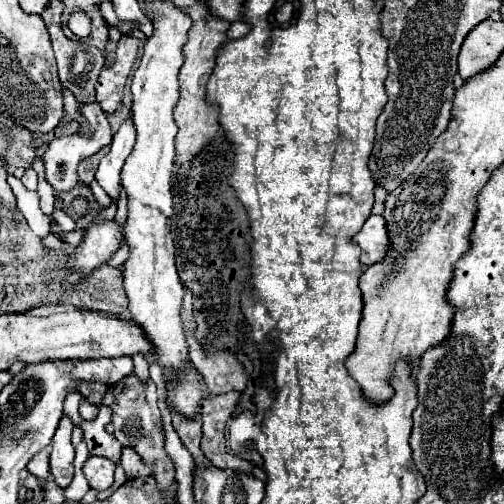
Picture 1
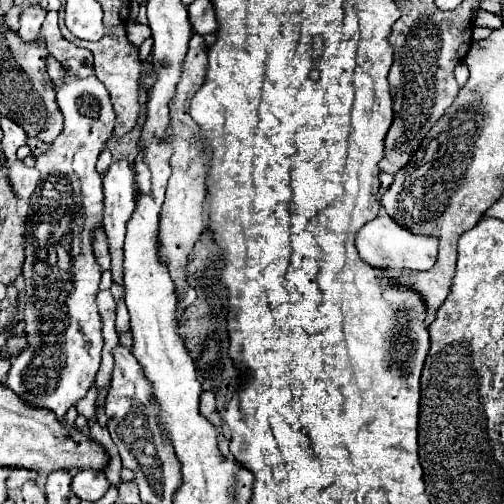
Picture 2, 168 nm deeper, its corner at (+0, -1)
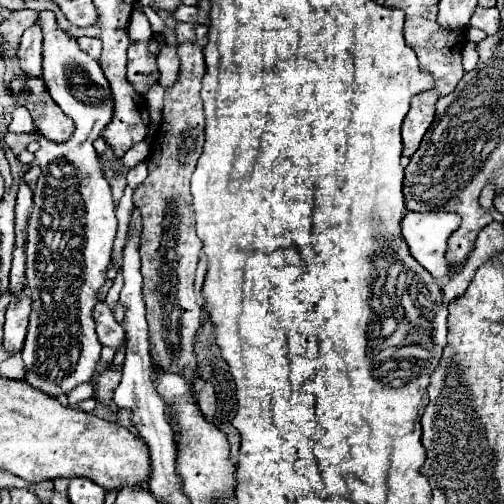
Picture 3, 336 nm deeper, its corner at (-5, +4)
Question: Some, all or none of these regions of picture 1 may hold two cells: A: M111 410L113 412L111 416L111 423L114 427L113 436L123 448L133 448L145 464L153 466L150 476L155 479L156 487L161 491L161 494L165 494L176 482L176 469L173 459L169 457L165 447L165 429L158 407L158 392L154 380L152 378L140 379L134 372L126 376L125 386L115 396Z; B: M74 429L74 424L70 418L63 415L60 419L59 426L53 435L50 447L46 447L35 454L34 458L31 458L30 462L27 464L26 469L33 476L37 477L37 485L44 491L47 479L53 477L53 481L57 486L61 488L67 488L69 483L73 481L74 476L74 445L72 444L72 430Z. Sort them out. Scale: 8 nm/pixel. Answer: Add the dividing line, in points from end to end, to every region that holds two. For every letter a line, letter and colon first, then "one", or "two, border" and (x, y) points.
A: one
B: two, border (49, 448), (49, 462), (50, 476)

